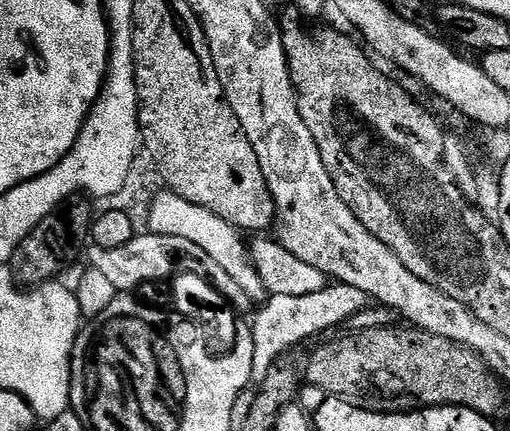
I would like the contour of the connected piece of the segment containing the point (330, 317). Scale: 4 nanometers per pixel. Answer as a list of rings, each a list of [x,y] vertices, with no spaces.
[[[332,284],[326,289],[302,297],[272,295],[261,307],[251,326],[254,343],[253,371],[251,372],[252,384],[258,385],[265,381],[266,373],[275,361],[284,356],[289,349],[305,339],[319,335],[335,328],[337,325],[350,322],[356,314],[370,308],[371,300],[365,291],[348,284]]]

